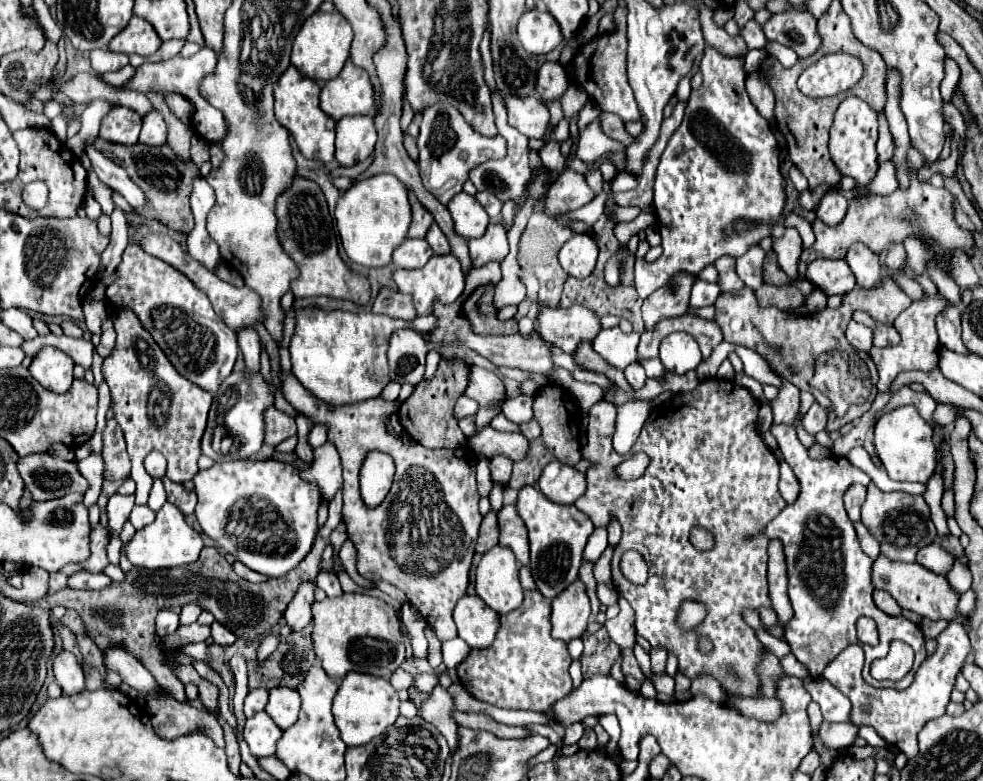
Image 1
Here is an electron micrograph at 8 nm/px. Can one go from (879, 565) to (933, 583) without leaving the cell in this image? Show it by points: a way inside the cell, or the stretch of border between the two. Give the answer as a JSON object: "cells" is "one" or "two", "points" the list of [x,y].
{"cells":"one","points":[[907,585]]}

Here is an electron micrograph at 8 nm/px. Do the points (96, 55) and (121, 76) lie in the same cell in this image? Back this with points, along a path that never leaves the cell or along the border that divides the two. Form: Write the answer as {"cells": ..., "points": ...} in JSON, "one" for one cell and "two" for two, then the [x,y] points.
{"cells":"two","points":[[100,75],[109,72],[116,72],[117,70],[121,70],[121,68],[124,68],[125,66],[127,66],[127,64],[130,63]]}

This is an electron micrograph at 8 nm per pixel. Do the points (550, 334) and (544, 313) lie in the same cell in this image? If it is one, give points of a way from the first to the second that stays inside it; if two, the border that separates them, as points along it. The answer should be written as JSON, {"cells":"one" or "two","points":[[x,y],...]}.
{"cells":"one","points":[[545,324]]}

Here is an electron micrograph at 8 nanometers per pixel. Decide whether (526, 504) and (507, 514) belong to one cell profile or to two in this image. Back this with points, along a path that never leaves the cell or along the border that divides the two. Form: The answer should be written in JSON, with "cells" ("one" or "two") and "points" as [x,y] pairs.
{"cells":"two","points":[[515,505],[517,507],[518,515],[521,517],[521,520],[523,520],[528,530],[528,539],[530,544],[529,566]]}

